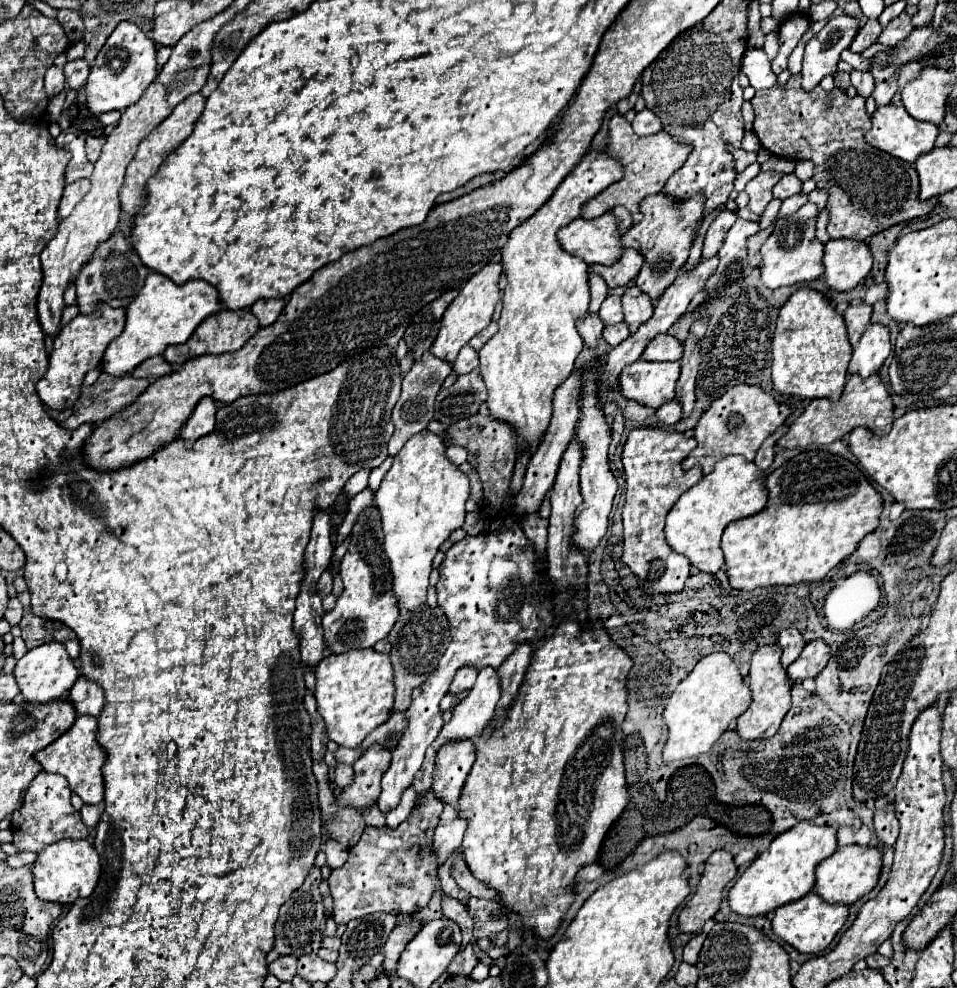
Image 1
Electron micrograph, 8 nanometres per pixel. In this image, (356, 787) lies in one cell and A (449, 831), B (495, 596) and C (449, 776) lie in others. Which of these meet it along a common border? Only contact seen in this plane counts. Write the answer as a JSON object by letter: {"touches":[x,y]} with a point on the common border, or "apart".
{"A":"apart","B":{"touches":[382,776]},"C":"apart"}

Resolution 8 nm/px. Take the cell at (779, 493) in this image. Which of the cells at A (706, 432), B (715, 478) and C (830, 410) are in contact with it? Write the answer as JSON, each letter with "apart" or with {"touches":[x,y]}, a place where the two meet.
{"A":"apart","B":{"touches":[740,519]},"C":{"touches":[812,447]}}

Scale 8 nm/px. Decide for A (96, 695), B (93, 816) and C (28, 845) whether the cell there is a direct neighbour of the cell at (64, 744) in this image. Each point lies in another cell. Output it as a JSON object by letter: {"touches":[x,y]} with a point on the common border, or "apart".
{"A":{"touches":[88,715]},"B":{"touches":[93,804]},"C":{"touches":[60,775]}}

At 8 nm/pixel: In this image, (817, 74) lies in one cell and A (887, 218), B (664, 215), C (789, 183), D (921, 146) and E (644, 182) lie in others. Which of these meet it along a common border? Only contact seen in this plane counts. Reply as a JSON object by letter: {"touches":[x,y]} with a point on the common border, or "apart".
{"A":{"touches":[802,86]},"B":"apart","C":"apart","D":"apart","E":"apart"}

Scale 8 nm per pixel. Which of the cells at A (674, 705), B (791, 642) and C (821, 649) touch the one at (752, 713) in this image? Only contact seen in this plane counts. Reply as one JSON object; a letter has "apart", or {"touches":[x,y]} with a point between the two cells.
{"A":{"touches":[750,702]},"B":{"touches":[780,656]},"C":{"touches":[788,676]}}

